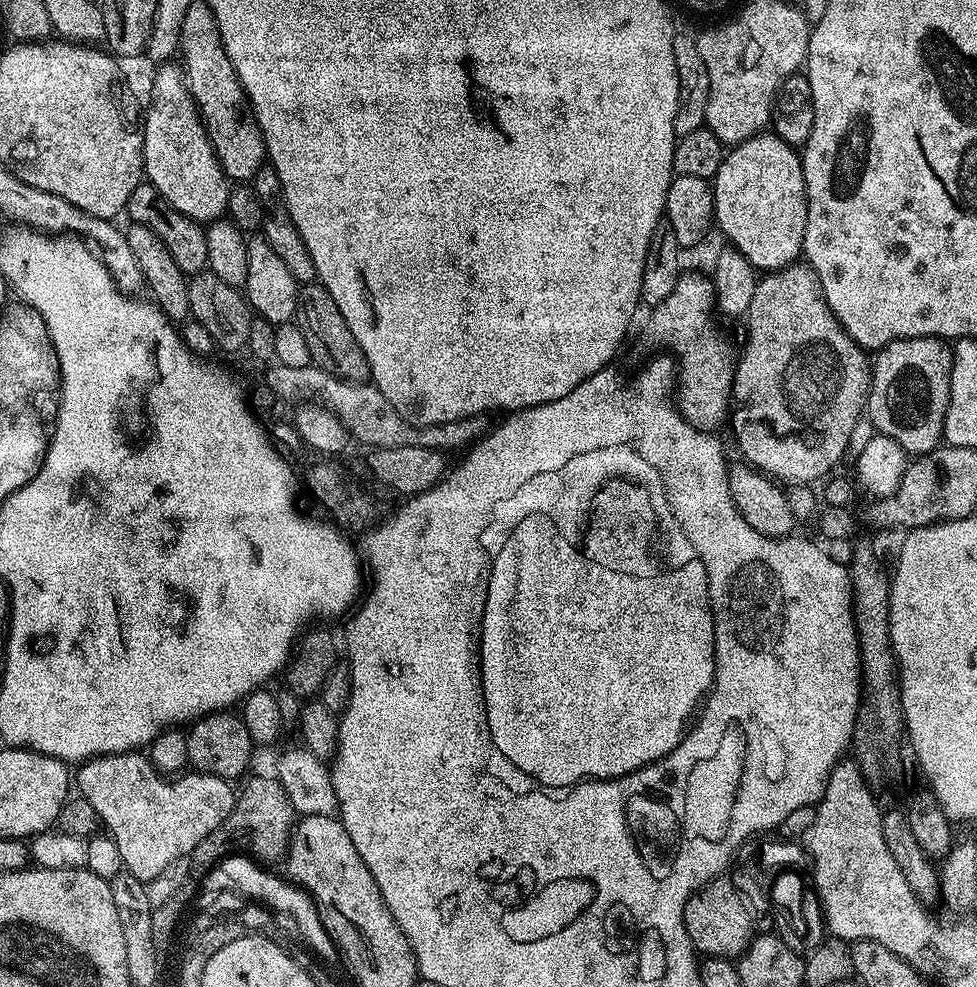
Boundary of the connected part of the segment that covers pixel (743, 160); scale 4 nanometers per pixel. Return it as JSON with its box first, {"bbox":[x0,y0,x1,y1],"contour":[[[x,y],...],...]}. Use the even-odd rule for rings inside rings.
{"bbox":[714,134,808,272],"contour":[[[761,134],[735,145],[718,166],[714,177],[714,195],[715,223],[724,231],[727,243],[741,252],[757,270],[777,272],[779,268],[787,268],[801,259],[808,221],[808,191],[804,185],[802,156],[793,145],[775,134]]]}

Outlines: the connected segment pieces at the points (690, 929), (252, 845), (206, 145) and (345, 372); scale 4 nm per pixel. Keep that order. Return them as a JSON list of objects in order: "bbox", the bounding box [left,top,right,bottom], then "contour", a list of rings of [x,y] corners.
[{"bbox":[684,878,754,958],"contour":[[[717,878],[693,892],[684,907],[684,925],[693,948],[704,956],[738,958],[748,949],[754,935],[753,909],[735,884],[728,878]]]},{"bbox":[190,775,297,869],"contour":[[[275,775],[256,776],[253,780],[247,780],[243,781],[244,789],[236,792],[232,813],[226,817],[224,824],[218,826],[218,830],[206,834],[206,838],[194,846],[190,857],[194,867],[215,869],[229,853],[250,856],[257,862],[285,859],[297,812]]]},{"bbox":[142,62,230,222],"contour":[[[168,62],[168,63],[165,63],[162,67],[159,67],[162,69],[159,70],[158,76],[154,77],[152,80],[152,97],[149,98],[148,108],[146,104],[146,111],[143,113],[143,116],[142,116],[142,131],[144,133],[144,175],[146,177],[147,183],[154,185],[154,187],[158,190],[158,194],[162,194],[162,198],[166,198],[166,202],[170,202],[170,206],[174,206],[174,210],[178,210],[182,214],[186,214],[186,218],[190,218],[191,220],[195,220],[197,222],[211,222],[214,220],[219,220],[228,211],[228,194],[230,191],[230,181],[226,173],[222,170],[222,166],[218,162],[218,158],[214,154],[214,150],[212,149],[212,143],[210,142],[210,138],[208,137],[208,131],[206,131],[206,129],[204,128],[204,122],[200,118],[200,111],[196,109],[196,103],[194,102],[194,98],[188,92],[187,84],[184,83],[184,73],[183,71],[181,71],[179,67],[177,67],[177,65],[176,65],[176,68],[174,65],[175,63]]]},{"bbox":[294,282,370,384],"contour":[[[318,282],[303,285],[296,298],[296,315],[294,322],[302,330],[306,338],[306,346],[310,346],[310,358],[315,367],[340,380],[349,380],[355,384],[365,383],[370,373],[366,354],[362,354],[362,346],[358,346],[354,334],[350,334],[350,326],[346,326],[346,318],[338,311],[334,298]]]}]

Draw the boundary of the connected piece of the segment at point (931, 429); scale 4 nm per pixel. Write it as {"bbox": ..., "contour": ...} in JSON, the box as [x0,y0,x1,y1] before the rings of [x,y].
{"bbox":[866,336,952,454],"contour":[[[919,336],[895,340],[875,353],[870,368],[870,391],[866,413],[877,433],[889,436],[908,454],[932,452],[944,435],[944,419],[950,402],[950,374],[952,373],[952,349],[937,336]]]}

